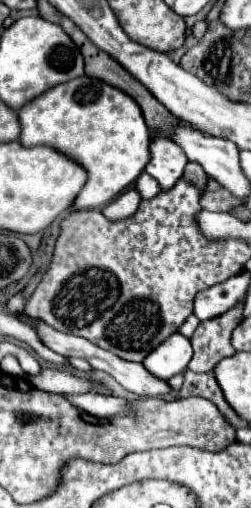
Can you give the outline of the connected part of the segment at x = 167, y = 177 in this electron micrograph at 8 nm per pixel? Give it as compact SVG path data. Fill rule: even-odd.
M152 137L146 173L150 173L160 183L160 189L170 189L176 179L182 177L186 163L188 159L178 145L174 145L170 139Z

